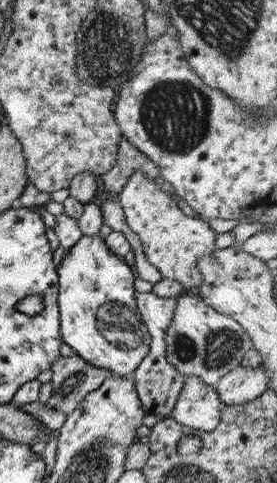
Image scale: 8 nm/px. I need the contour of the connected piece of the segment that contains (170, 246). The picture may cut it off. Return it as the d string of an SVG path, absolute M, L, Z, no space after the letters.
M142 172L130 175L115 197L121 205L126 225L137 235L139 250L144 252L146 260L163 278L177 281L184 293L193 294L201 282L196 260L216 250L216 233L208 223L182 214L168 193L161 191L153 178L147 178Z

